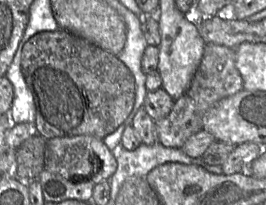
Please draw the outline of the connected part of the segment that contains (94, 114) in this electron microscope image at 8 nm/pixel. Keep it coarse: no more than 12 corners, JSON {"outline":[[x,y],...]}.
{"outline":[[64,29],[21,67],[37,134],[103,139],[133,109],[117,56]]}

